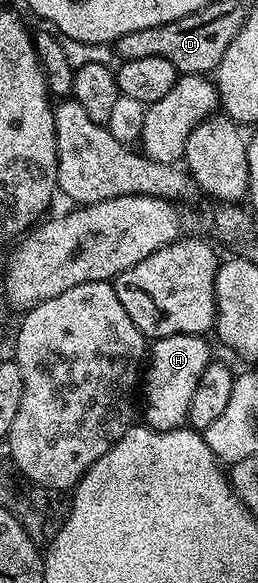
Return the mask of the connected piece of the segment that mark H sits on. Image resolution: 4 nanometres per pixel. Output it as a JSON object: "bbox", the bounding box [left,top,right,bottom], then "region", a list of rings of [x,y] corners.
{"bbox":[144,335,210,431],"region":[[[173,335],[153,340],[148,347],[148,362],[144,367],[145,426],[157,431],[171,431],[189,420],[192,393],[209,363],[210,343],[206,335]]]}

